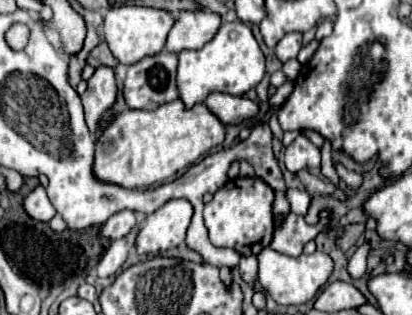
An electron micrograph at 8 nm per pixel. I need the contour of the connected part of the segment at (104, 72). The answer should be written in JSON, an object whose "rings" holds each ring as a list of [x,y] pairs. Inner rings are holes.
{"rings":[[[97,67],[95,75],[89,79],[87,91],[81,95],[85,107],[85,121],[89,131],[95,135],[101,131],[103,115],[115,105],[117,83],[111,67]]]}

